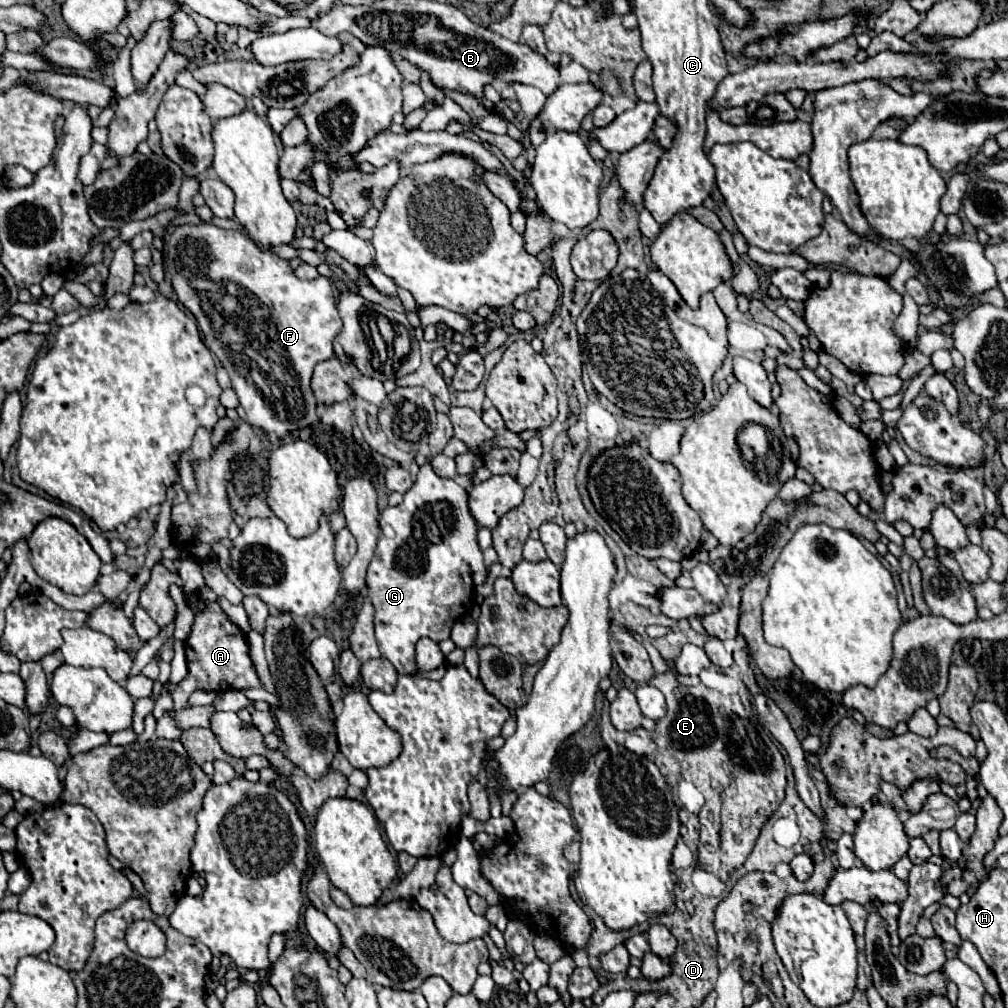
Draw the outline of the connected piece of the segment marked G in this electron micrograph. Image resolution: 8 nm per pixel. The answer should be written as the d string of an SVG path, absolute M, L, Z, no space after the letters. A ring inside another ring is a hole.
M437 415L437 429L429 435L429 449L431 455L427 457L425 465L419 467L415 485L405 493L403 503L393 507L395 523L389 521L395 529L395 537L389 539L385 535L379 537L375 555L371 559L367 571L367 597L375 611L375 639L379 643L379 651L385 659L393 663L397 673L409 675L415 671L415 643L421 637L429 637L435 643L441 643L451 635L451 627L457 619L467 615L473 603L473 571L485 569L483 555L477 545L477 523L467 505L467 491L457 485L453 479L443 479L435 475L431 469L431 459L439 455L447 441L453 437L453 427L447 415Z

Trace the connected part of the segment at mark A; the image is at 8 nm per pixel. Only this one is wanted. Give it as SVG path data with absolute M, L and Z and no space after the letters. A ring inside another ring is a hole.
M213 603L211 607L197 611L195 609L195 623L191 627L191 635L185 643L185 653L189 661L189 673L187 677L179 683L179 687L171 693L175 701L175 709L185 709L185 703L189 695L195 689L207 689L207 691L231 691L231 689L245 689L245 687L261 687L259 677L253 669L251 657L249 657L249 645L245 641L243 631L235 627L227 615Z

